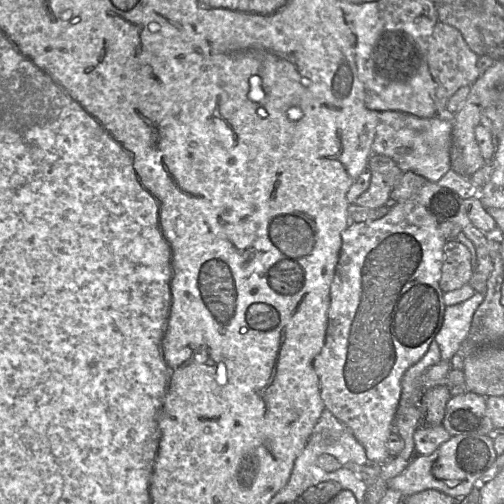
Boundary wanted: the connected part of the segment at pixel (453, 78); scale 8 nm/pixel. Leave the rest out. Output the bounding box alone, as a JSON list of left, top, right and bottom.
[427,21,480,121]

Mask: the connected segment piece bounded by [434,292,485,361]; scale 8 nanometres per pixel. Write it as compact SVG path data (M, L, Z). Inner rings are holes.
M476 292L468 300L446 307L442 327L434 339L439 345L441 360L450 361L460 352L469 335L473 315L484 297L484 293Z

